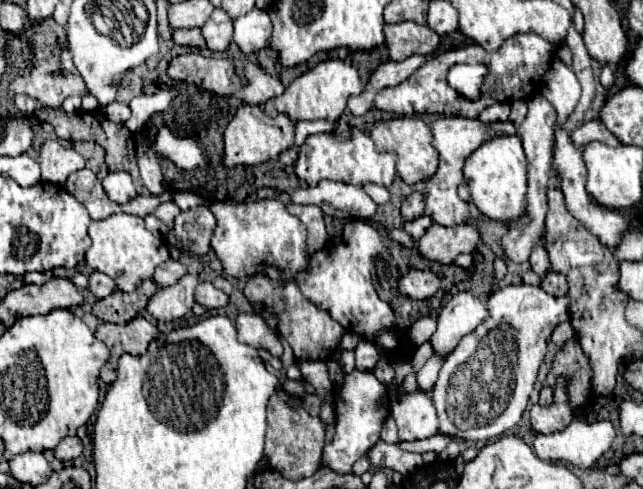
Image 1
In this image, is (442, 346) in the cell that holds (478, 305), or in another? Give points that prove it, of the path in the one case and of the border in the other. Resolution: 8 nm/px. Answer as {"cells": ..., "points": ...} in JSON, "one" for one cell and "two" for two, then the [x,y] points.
{"cells":"one","points":[[456,324]]}

